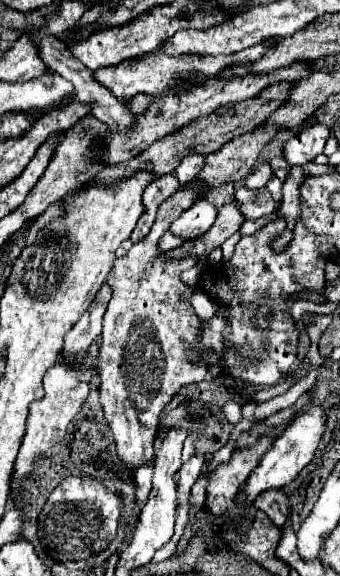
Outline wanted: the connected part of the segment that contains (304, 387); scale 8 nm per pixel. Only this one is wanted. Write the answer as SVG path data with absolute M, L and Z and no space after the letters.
M319 368L311 370L311 372L305 374L299 382L295 382L285 394L281 394L281 396L269 400L269 402L249 402L249 404L245 404L245 406L241 408L243 418L249 418L249 422L257 422L257 420L261 420L261 418L267 418L267 416L271 416L271 414L287 408L287 406L293 406L293 402L295 402L301 394L305 394L305 392L317 382L317 374L319 374Z

